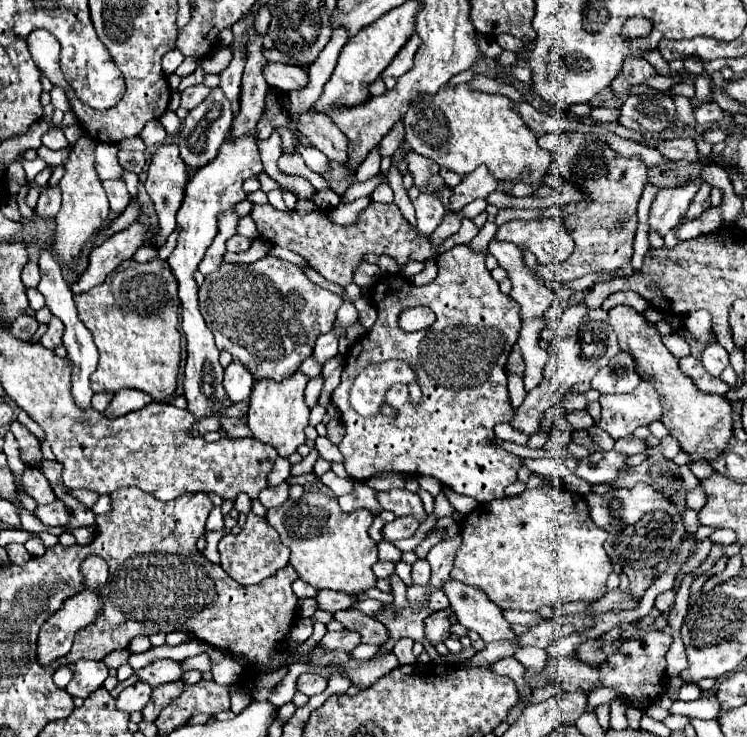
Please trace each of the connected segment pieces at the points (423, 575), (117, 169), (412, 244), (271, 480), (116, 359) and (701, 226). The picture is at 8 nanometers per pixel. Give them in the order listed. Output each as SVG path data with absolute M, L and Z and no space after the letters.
M418 559L412 565L412 581L414 581L414 585L422 585L422 587L430 583L430 563L428 561Z
M104 143L96 145L96 173L100 181L122 179L124 169L120 167L116 153L118 153L118 145L104 145Z
M372 201L356 219L352 225L336 225L330 219L330 209L320 209L320 211L310 211L306 215L300 215L298 211L280 211L272 207L270 203L266 205L252 205L250 217L256 223L258 235L268 241L270 245L280 245L286 247L298 255L302 255L308 265L318 271L326 281L336 283L340 287L346 287L354 279L354 271L358 265L364 261L364 255L374 253L374 255L390 255L398 261L398 265L412 261L424 261L428 257L440 255L440 251L448 251L454 245L460 243L470 243L478 235L478 227L474 225L472 219L462 219L460 231L444 239L440 245L434 245L430 235L420 237L418 229L410 225L400 209L394 203L376 203Z
M277 457L274 467L268 475L268 486L274 487L290 476L291 463L288 458Z
M156 259L152 265L130 263L136 267L136 277L128 271L114 271L104 283L92 287L86 293L76 293L74 303L80 321L92 333L98 347L100 359L96 371L90 375L90 387L94 393L118 393L120 389L138 389L148 393L154 401L166 401L174 395L178 385L178 363L180 363L180 333L178 333L178 289L176 279L170 273L166 261Z
M718 207L714 209L706 209L696 221L690 221L690 223L684 223L682 227L676 229L676 237L680 241L688 241L688 239L694 239L698 235L708 235L712 231L716 231L722 223L722 217L720 217L720 211Z

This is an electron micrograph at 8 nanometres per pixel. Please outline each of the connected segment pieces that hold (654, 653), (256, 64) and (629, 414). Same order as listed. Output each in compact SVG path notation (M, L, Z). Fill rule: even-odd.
M650 631L648 635L638 639L604 641L602 637L598 637L596 641L602 653L606 655L606 661L596 667L602 679L602 687L618 689L618 699L622 699L626 705L636 709L644 709L660 701L664 679L666 679L666 651L672 643L672 637L668 633Z
M256 35L256 41L248 47L248 61L242 73L242 89L240 89L240 109L232 121L226 137L244 137L256 131L256 123L260 113L264 111L264 99L268 93L268 83L260 73L260 65L264 65L262 57L262 39Z
M646 379L628 395L600 395L600 405L602 419L598 425L612 439L628 437L636 427L660 421L662 417L658 393Z

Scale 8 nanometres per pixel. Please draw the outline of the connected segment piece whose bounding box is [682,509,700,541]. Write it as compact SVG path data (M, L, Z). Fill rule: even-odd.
M686 509L686 511L682 513L682 519L684 519L684 525L686 525L686 533L684 533L684 537L682 537L682 541L684 541L690 533L694 533L694 531L700 527L700 521L698 521L694 509Z

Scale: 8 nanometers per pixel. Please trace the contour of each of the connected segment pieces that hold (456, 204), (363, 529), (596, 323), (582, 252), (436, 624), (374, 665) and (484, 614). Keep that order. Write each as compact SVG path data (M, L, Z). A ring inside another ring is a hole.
M480 165L470 175L464 175L464 179L456 187L452 187L448 209L456 213L464 205L472 203L478 197L488 197L496 189L498 189L498 181L488 173L488 169L484 169L484 165Z
M304 493L298 501L288 499L284 505L276 509L268 509L266 521L278 531L280 541L290 547L290 565L296 569L298 577L310 583L314 589L334 589L348 593L350 597L360 597L364 591L376 587L376 575L372 565L378 561L376 541L368 535L368 529L374 521L374 515L368 509L360 509L354 513L342 513L338 501L326 493Z
M584 301L570 303L566 307L566 311L556 327L556 337L548 345L550 361L544 369L544 381L538 385L538 389L528 391L524 403L516 409L516 417L510 423L514 429L524 431L528 435L538 431L544 409L560 403L570 385L590 381L596 375L596 369L608 365L608 361L620 351L616 333L612 331L608 317L604 317L604 315L606 315L604 311L594 311Z
M548 133L538 137L538 145L548 149L552 155L552 167L548 175L560 175L564 179L570 177L578 185L584 185L584 189L588 189L592 197L596 197L592 205L558 207L554 217L560 217L566 223L576 247L568 261L540 267L538 273L548 281L564 283L580 279L590 271L618 269L626 265L632 257L634 233L638 227L636 205L644 191L644 185L648 183L648 167L644 165L644 161L638 157L624 159L616 151L612 151L602 139L580 133Z
M436 611L432 617L428 617L424 621L424 633L426 633L428 645L446 641L450 637L450 623L446 619L446 611Z
M316 645L310 661L316 665L328 665L328 663L340 663L342 671L348 671L352 677L352 683L358 683L364 687L376 683L380 677L390 673L392 669L398 667L398 659L394 653L386 653L380 659L372 661L352 661L348 653L320 653L320 647Z
M448 579L442 585L442 591L446 593L458 621L466 629L476 631L484 643L516 637L510 629L510 623L504 619L500 607L490 601L482 589L456 579Z

